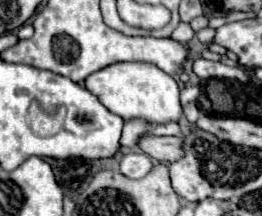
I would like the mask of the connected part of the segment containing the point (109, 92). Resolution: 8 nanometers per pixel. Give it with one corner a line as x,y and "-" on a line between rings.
115,63
115,65
109,65
109,67
89,75
85,79
85,87
111,113
119,115
123,121
141,119
141,121
157,125
157,123
169,123
169,121
177,123
183,115
177,81
151,63

